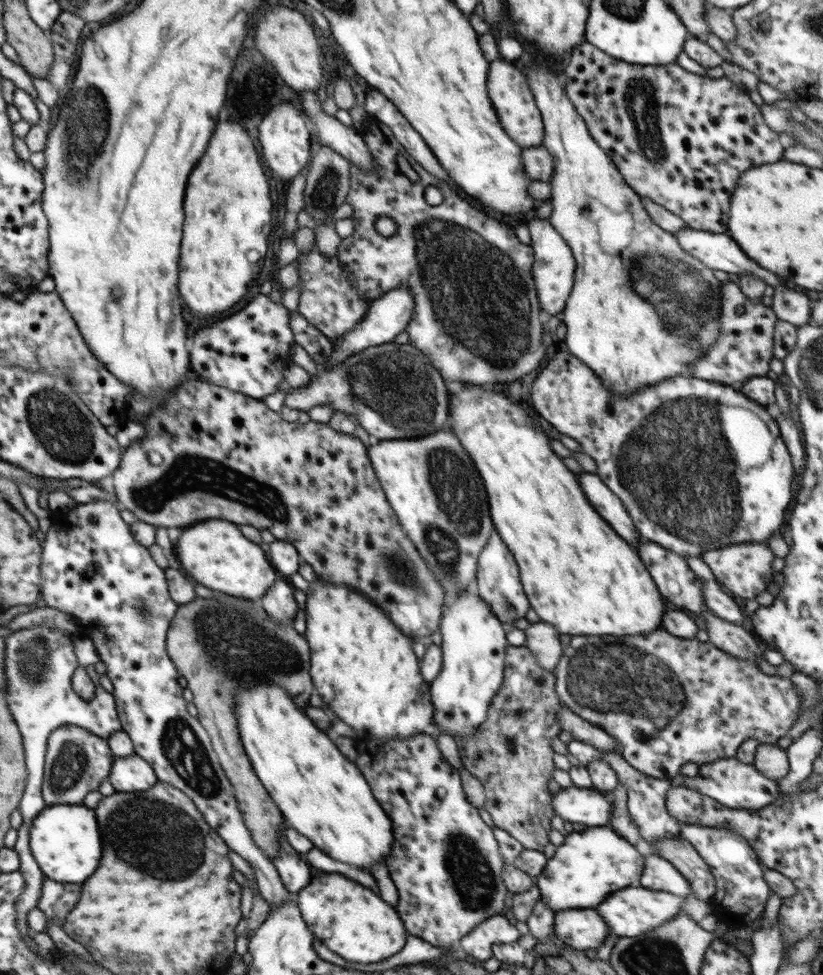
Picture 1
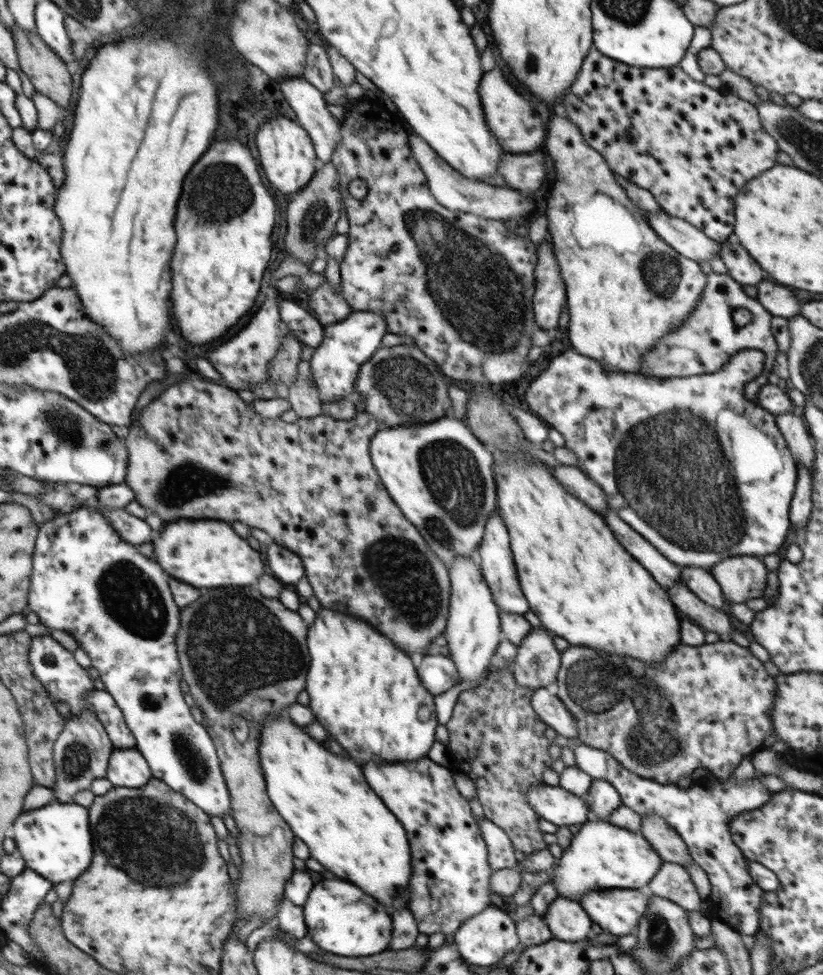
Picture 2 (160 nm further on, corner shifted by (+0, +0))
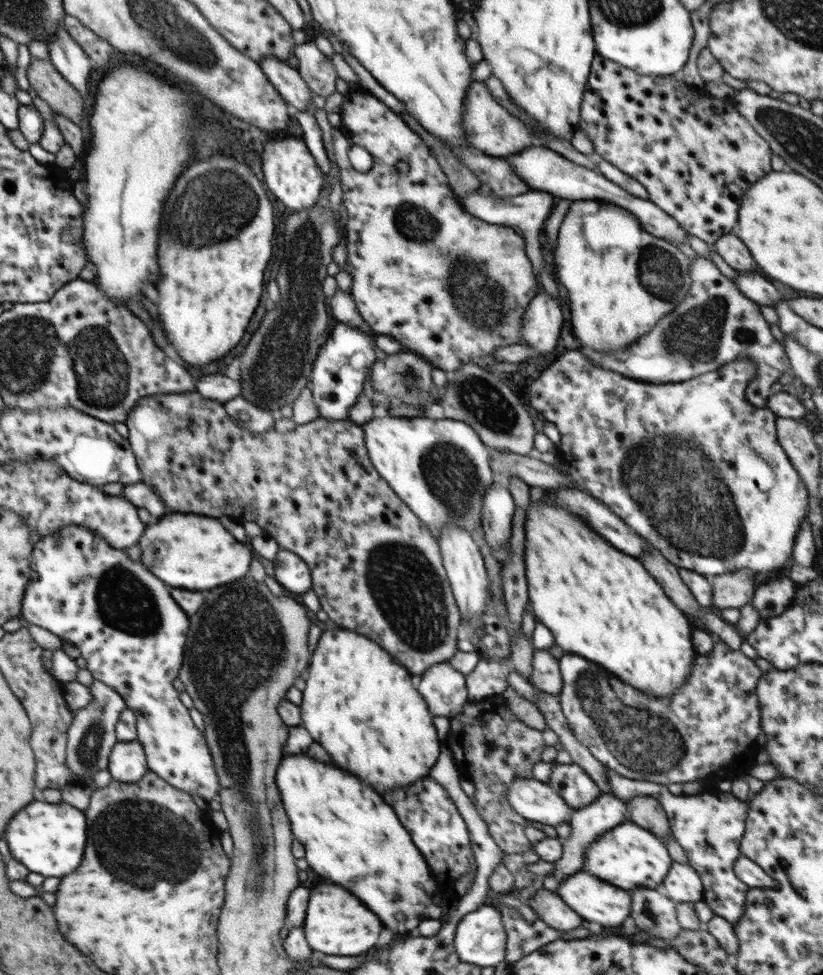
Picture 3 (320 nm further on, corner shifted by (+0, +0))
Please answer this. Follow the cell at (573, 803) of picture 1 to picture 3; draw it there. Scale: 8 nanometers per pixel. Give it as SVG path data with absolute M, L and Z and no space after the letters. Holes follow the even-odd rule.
M516 779L508 787L505 803L520 816L532 822L556 826L566 821L566 814L572 808L548 784L537 779Z

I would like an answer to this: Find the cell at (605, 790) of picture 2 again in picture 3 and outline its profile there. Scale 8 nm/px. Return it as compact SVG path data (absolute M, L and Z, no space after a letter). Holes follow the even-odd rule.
M601 793L601 795L592 804L585 806L583 809L575 810L569 820L571 828L571 835L563 841L563 854L562 857L556 862L553 862L553 876L545 878L543 888L552 892L556 892L557 888L563 880L566 880L571 874L576 871L582 871L584 866L584 851L592 844L601 834L607 830L624 823L625 816L629 815L629 810L625 802L615 795L608 795L608 793Z

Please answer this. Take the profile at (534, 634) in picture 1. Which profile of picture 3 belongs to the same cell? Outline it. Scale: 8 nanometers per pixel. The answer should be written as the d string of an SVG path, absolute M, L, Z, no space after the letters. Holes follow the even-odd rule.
M535 649L532 659L533 669L528 682L548 694L555 696L560 694L563 682L558 661L550 655L548 649Z

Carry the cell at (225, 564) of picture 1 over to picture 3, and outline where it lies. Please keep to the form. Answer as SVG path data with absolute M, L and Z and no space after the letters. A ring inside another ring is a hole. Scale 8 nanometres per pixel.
M170 514L148 526L139 538L140 561L156 578L168 586L186 590L210 590L226 582L240 580L248 574L252 552L238 542L222 524L214 518L200 514Z

